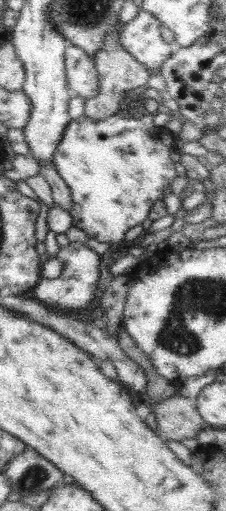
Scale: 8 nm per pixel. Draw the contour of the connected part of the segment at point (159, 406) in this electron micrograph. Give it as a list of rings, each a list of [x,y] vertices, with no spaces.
[[[174,394],[153,403],[150,409],[165,439],[182,441],[185,438],[196,438],[206,427],[191,398]]]

